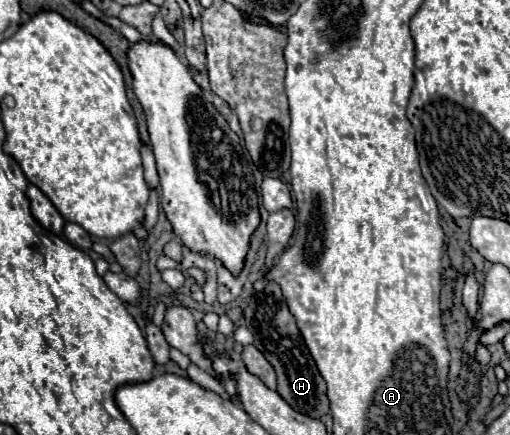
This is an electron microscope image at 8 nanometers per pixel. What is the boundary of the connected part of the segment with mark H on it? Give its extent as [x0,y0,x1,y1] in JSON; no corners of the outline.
[244,283,328,419]

